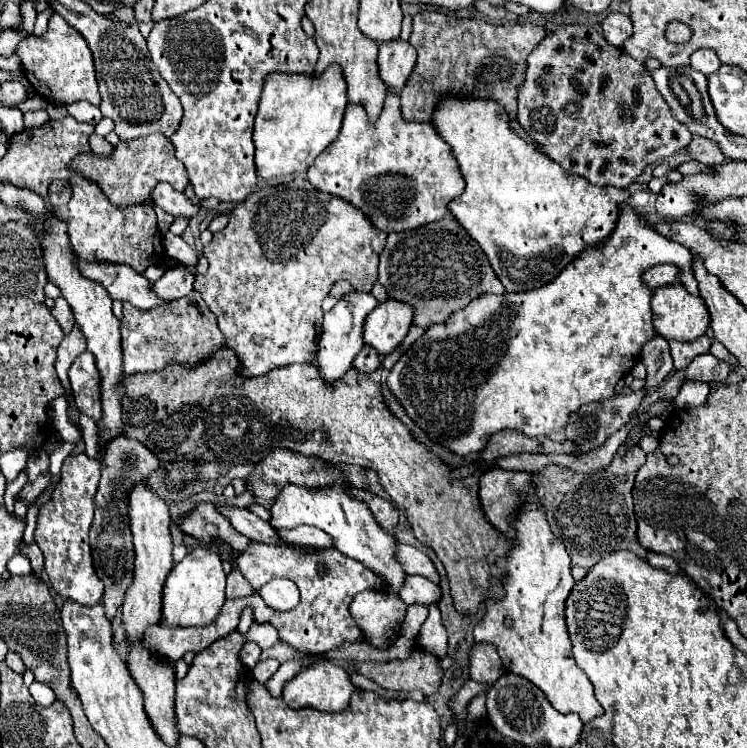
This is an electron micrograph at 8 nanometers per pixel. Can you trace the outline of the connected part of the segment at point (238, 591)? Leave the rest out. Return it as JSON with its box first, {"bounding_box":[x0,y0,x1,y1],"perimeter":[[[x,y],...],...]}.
{"bounding_box":[226,566,250,598],"perimeter":[[[234,566],[232,572],[228,574],[228,584],[230,586],[226,588],[226,598],[238,598],[238,596],[248,596],[250,594],[248,580],[242,576],[238,566]]]}

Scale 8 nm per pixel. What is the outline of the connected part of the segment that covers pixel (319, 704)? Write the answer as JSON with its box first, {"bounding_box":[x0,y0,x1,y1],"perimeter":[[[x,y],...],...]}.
{"bounding_box":[282,660,358,712],"perimeter":[[[318,660],[284,686],[282,698],[290,708],[316,708],[322,712],[342,712],[350,704],[350,698],[356,690],[358,688],[352,684],[350,674],[344,668],[334,666],[332,662],[326,660]]]}

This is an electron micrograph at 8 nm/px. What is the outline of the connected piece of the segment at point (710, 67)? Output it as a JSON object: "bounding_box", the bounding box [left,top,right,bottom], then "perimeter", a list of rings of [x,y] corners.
{"bounding_box":[690,48,722,76],"perimeter":[[[700,48],[690,58],[690,66],[694,66],[694,70],[702,70],[702,74],[706,74],[706,76],[712,74],[714,70],[718,70],[720,64],[722,62],[712,48]]]}

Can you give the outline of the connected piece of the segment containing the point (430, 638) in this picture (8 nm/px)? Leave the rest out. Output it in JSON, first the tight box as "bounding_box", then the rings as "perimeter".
{"bounding_box":[417,604,447,658],"perimeter":[[[436,604],[428,606],[430,616],[420,628],[420,634],[417,636],[417,647],[424,652],[434,652],[438,658],[443,658],[447,654],[447,632],[440,622],[440,610]]]}

